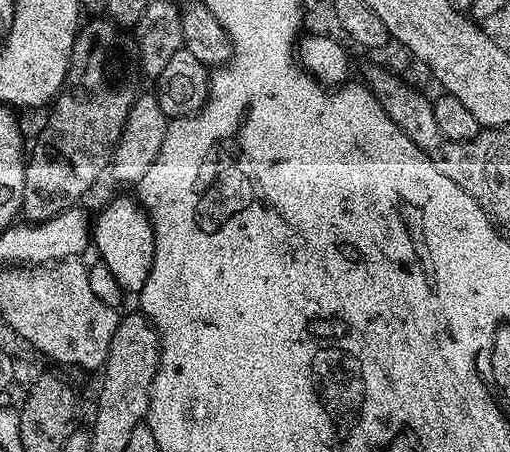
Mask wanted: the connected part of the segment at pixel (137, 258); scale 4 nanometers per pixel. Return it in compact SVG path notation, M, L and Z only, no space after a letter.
M134 197L115 198L93 222L93 250L99 253L98 261L109 272L113 272L117 284L131 296L138 295L153 268L155 255L155 233L151 217L142 209Z

